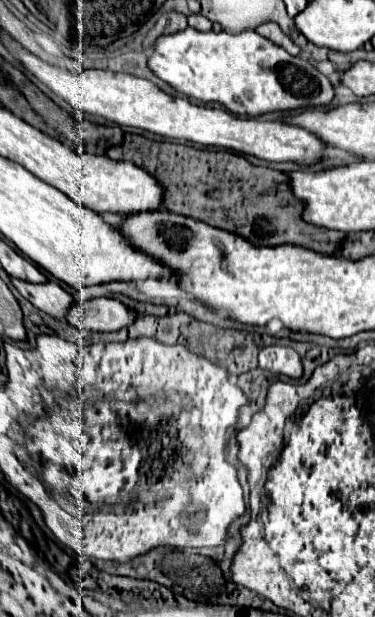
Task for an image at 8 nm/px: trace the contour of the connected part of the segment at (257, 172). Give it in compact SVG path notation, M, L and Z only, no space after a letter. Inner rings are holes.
M125 135L123 145L117 145L107 151L107 155L113 161L131 161L137 167L145 169L147 173L153 173L165 187L165 205L169 211L193 217L197 221L203 221L211 227L235 233L251 241L255 247L277 247L277 245L299 245L307 247L319 253L327 255L339 255L339 249L343 247L343 241L347 233L343 231L329 231L317 225L311 225L303 221L303 205L301 201L293 195L289 189L289 177L281 171L269 169L269 167L257 167L251 165L245 157L229 153L229 151L199 151L189 145L179 145L179 143L169 143L169 141L153 141L143 135Z

